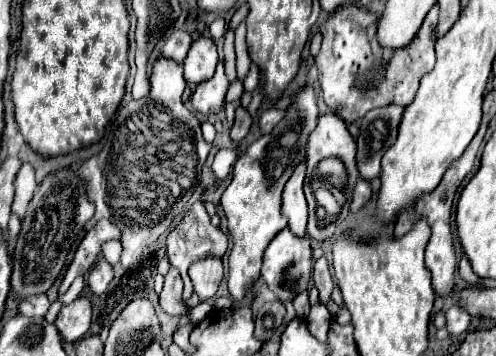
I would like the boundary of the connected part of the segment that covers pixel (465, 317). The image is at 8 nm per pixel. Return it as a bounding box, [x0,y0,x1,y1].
[446,307,470,337]

